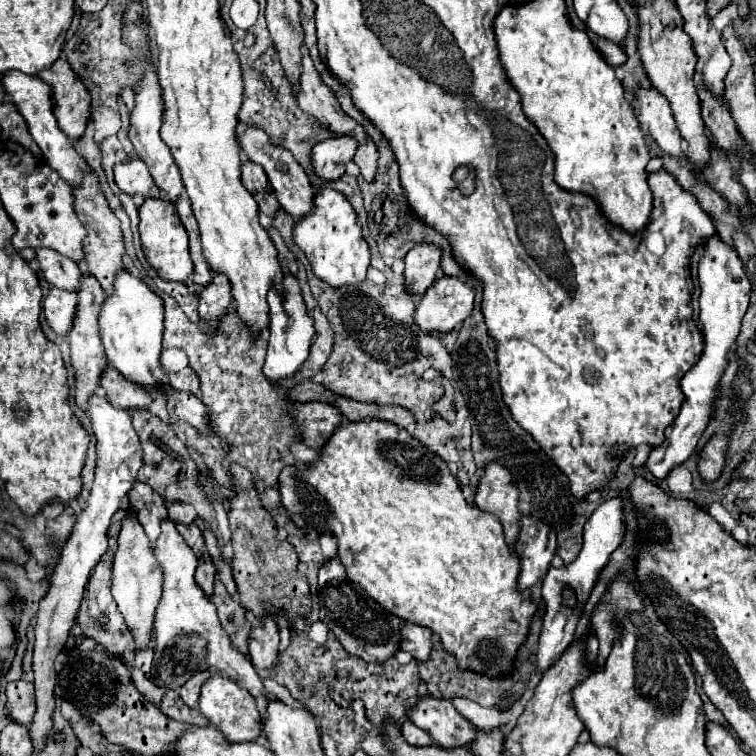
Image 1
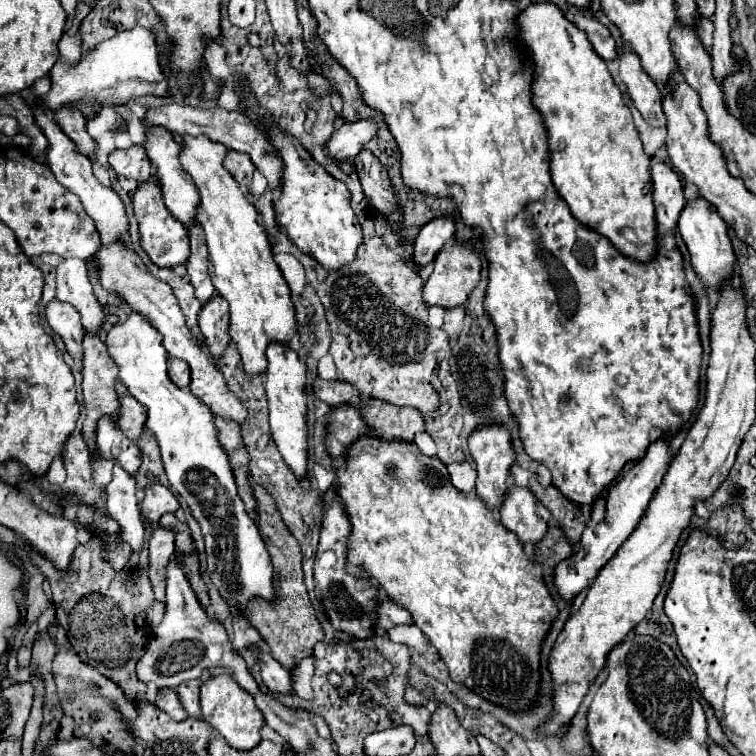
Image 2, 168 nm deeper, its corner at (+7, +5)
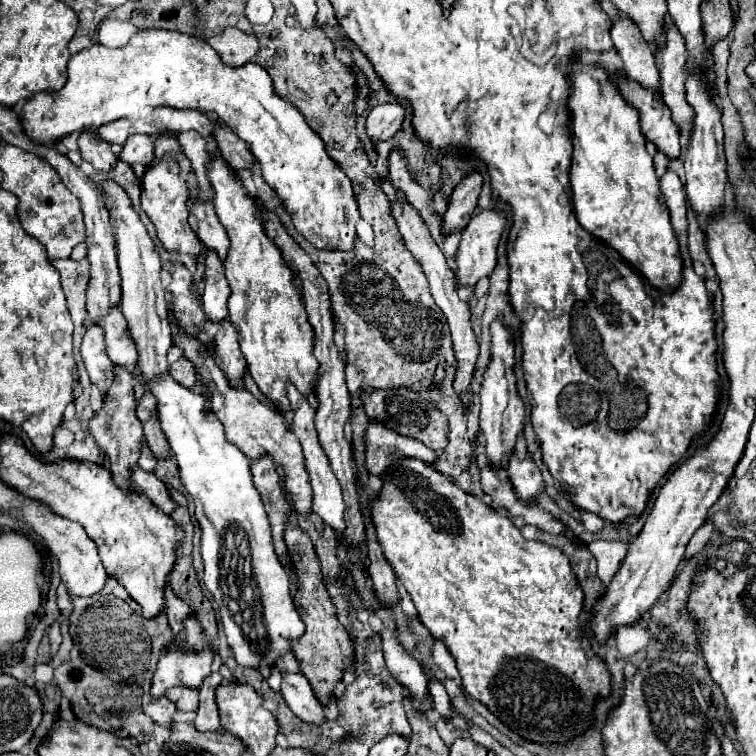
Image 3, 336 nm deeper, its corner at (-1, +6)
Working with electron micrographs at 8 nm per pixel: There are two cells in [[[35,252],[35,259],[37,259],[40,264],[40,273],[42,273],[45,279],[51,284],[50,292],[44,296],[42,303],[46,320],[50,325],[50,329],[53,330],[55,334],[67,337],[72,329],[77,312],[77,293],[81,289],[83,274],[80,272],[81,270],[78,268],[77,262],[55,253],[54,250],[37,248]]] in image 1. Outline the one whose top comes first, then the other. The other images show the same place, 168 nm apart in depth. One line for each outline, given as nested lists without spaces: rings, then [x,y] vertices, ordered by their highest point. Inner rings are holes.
[[[37,248],[35,252],[35,259],[40,264],[40,273],[51,284],[51,287],[67,290],[70,293],[80,291],[83,274],[77,262],[46,248]]]
[[[50,287],[44,296],[42,308],[50,329],[59,336],[69,336],[77,312],[77,293]]]

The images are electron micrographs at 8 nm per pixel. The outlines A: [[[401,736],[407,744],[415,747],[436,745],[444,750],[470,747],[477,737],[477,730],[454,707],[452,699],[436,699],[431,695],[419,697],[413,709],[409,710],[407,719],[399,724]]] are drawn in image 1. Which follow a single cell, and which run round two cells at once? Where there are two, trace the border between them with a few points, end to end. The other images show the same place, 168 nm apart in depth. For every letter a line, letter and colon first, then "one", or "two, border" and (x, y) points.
A: two, border (407, 719), (410, 719), (420, 727), (429, 736), (433, 744)

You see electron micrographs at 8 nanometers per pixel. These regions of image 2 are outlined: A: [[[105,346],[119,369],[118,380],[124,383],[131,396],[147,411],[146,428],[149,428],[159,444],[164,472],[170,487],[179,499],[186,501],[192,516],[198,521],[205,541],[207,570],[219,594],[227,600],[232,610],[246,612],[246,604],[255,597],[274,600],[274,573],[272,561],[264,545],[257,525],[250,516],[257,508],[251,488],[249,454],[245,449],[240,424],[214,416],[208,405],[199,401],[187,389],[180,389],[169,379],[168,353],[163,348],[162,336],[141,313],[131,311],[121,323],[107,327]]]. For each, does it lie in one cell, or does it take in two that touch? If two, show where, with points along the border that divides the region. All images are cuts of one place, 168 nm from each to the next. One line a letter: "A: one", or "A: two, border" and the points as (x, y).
A: two, border (214, 416), (213, 424), (217, 430), (218, 443), (225, 450), (238, 497), (248, 513)

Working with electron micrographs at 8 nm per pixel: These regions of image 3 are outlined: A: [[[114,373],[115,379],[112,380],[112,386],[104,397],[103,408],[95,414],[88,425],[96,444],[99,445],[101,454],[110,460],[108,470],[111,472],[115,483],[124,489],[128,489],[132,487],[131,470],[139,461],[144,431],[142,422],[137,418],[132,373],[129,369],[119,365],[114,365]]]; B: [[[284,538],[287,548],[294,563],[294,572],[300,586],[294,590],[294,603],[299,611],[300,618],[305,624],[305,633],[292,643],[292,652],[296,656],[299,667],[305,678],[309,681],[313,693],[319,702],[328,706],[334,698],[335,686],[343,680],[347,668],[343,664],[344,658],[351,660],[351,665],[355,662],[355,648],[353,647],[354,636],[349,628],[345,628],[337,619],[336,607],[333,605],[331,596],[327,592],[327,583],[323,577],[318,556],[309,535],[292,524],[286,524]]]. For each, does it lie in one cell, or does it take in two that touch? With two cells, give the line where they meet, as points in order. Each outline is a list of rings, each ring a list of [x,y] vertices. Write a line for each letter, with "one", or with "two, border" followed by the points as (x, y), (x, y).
A: one
B: one

